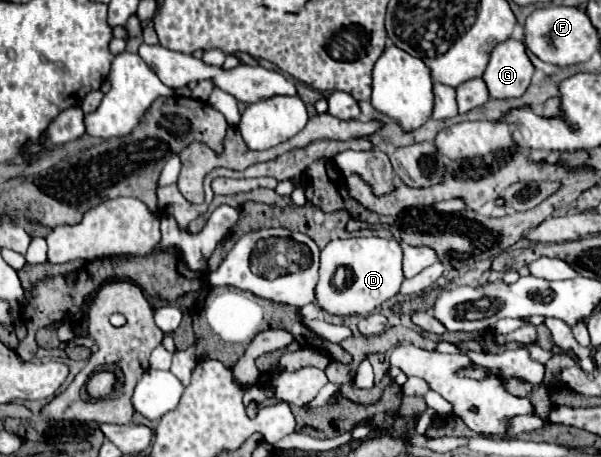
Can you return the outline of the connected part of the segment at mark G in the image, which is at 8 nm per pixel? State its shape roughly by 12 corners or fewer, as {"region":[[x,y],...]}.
{"region":[[497,44],[483,72],[489,96],[521,98],[533,64],[525,44]]}

